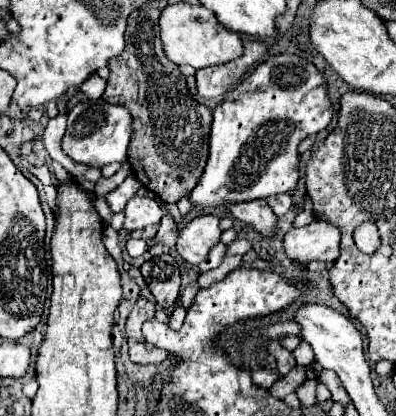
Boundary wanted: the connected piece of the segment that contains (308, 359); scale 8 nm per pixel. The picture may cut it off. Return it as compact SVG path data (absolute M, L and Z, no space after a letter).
M302 341L300 347L294 351L294 359L296 359L296 365L302 365L302 367L310 365L314 361L314 353L310 351L310 345Z

